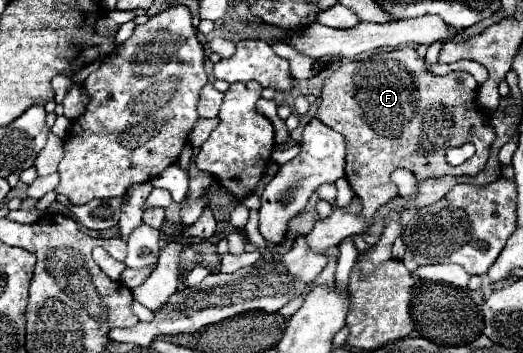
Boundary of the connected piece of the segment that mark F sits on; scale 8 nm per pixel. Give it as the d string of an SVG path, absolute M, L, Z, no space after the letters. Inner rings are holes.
M414 47L338 65L322 85L318 119L342 133L348 143L346 179L362 201L362 211L334 213L326 221L318 221L306 237L310 249L326 253L344 237L366 233L374 223L378 207L398 197L396 185L390 179L394 169L408 169L420 181L444 175L476 177L484 171L496 133L490 117L476 105L478 87L476 79L464 71L452 71L440 77L432 75ZM468 141L476 147L472 159L458 167L448 165L444 159L448 143Z

